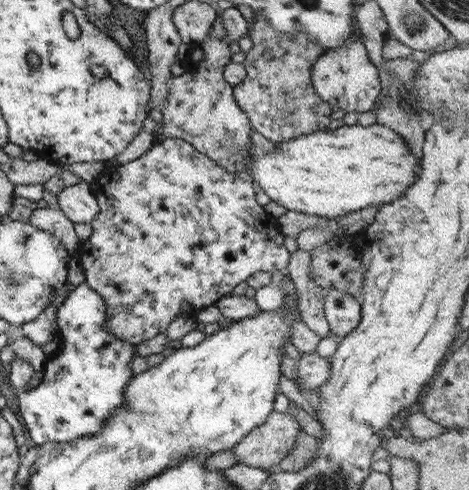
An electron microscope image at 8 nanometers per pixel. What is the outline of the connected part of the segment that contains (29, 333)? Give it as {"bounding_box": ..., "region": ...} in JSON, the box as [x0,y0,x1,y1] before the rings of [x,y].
{"bounding_box":[20,283,73,349],"region":[[[70,283],[65,284],[57,294],[54,302],[42,314],[39,314],[36,319],[30,320],[20,325],[22,334],[28,340],[31,340],[36,346],[41,349],[54,339],[59,334],[58,325],[56,324],[56,309],[59,304],[66,298],[66,295],[72,290],[73,286]]]}

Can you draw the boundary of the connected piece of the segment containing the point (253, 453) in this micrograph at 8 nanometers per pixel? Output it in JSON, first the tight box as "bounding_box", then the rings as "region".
{"bounding_box":[232,409,302,469],"region":[[[274,409],[269,414],[265,424],[252,430],[232,450],[238,457],[238,463],[247,464],[256,468],[276,469],[279,462],[294,448],[296,437],[300,435],[300,431],[302,430],[300,422],[296,420],[292,412],[286,411],[281,413]]]}

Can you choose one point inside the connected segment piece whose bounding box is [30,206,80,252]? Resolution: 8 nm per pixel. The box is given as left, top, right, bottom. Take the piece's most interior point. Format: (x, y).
(53, 220)

